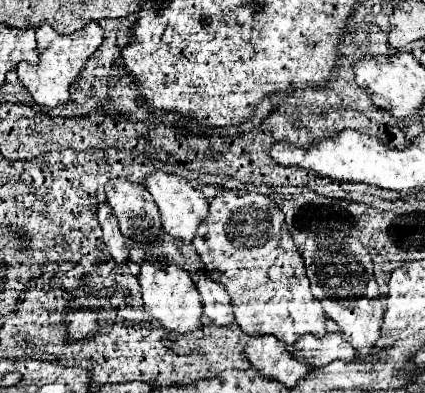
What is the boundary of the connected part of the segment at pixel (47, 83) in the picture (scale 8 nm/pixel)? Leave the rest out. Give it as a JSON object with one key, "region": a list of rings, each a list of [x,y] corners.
{"region":[[[87,23],[83,29],[71,33],[71,35],[59,35],[49,25],[37,27],[37,51],[39,51],[39,63],[31,65],[21,61],[16,67],[19,83],[25,85],[25,91],[35,101],[35,105],[41,105],[41,109],[57,109],[57,105],[65,105],[69,97],[81,95],[81,83],[73,83],[75,77],[81,75],[81,69],[93,57],[93,53],[103,43],[103,29],[99,23]]]}

